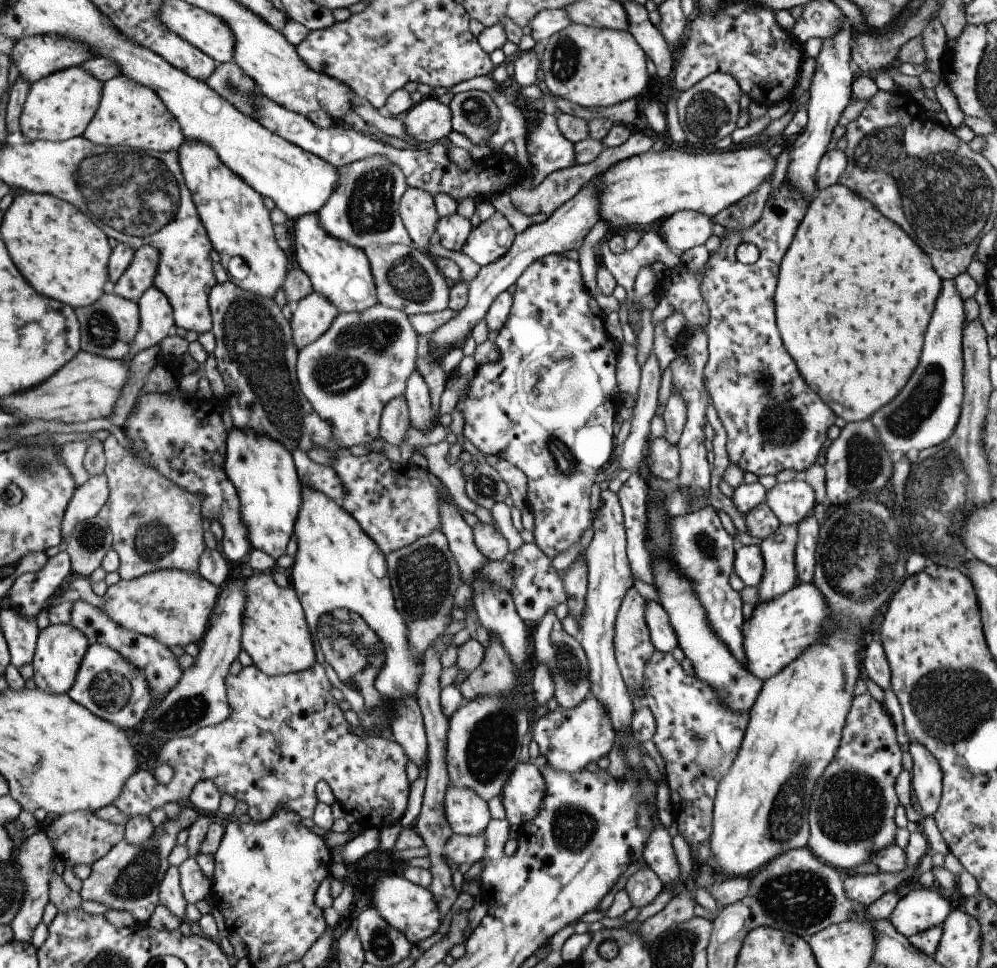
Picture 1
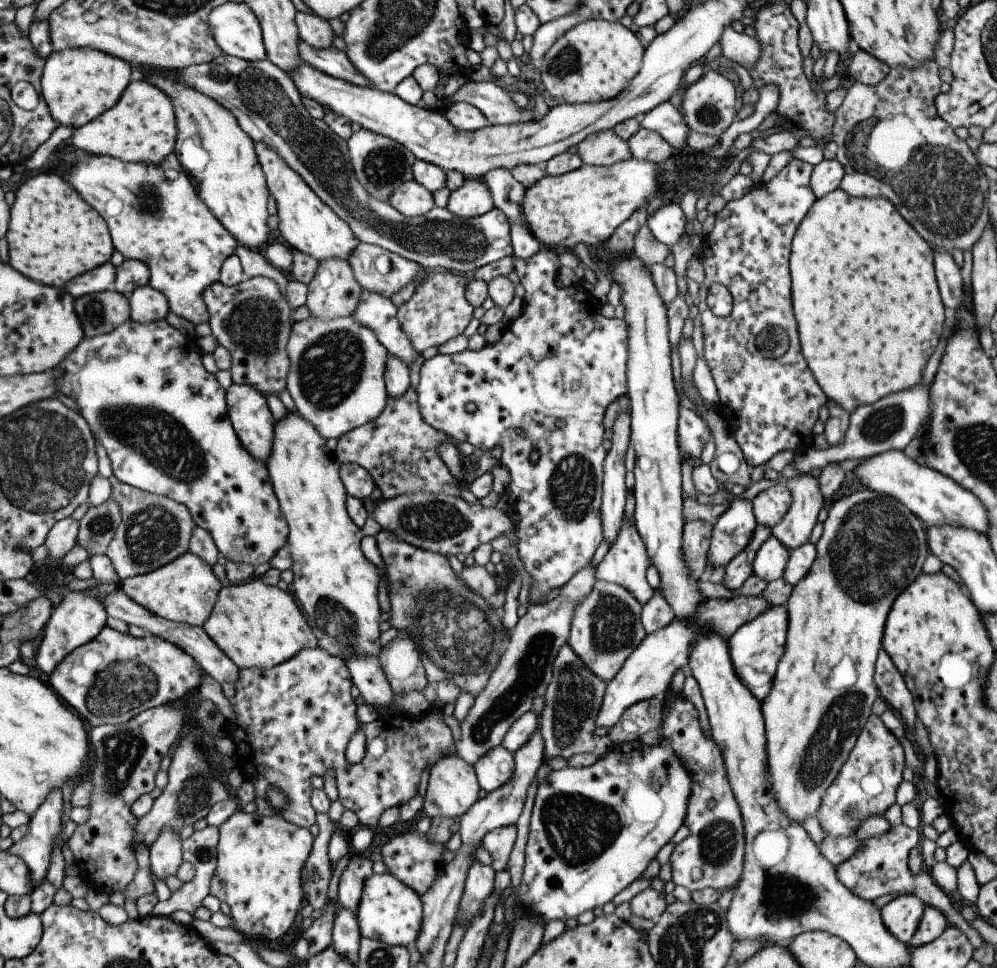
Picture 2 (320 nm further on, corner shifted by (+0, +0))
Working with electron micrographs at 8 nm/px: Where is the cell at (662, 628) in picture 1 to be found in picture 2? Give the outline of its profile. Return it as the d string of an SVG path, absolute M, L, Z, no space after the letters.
M631 517L621 519L614 541L610 544L602 560L595 566L596 580L604 580L621 585L627 589L641 604L645 604L651 598L654 589L650 588L645 581L645 570L649 566L646 548L633 524Z

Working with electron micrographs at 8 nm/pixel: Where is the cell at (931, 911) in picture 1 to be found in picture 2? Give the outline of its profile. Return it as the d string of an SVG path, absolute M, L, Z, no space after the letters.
M897 895L879 909L880 919L897 940L909 946L924 906L915 895Z

